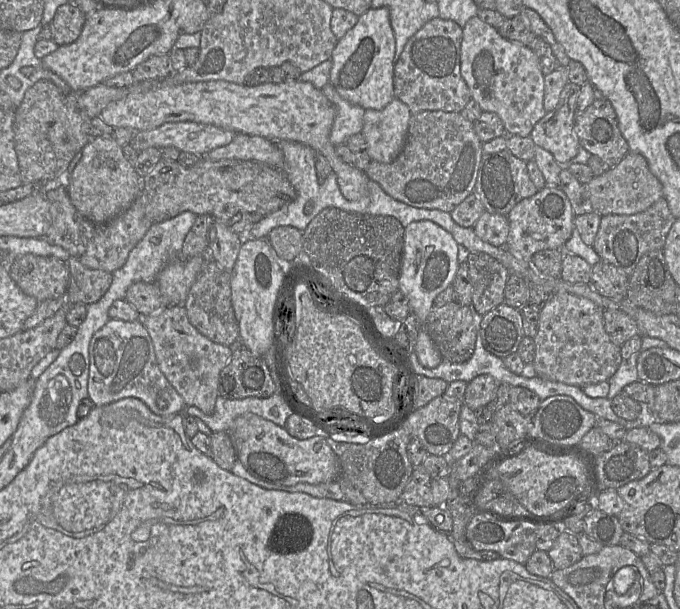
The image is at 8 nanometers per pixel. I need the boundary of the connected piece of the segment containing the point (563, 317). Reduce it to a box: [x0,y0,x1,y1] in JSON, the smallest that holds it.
[533,292,620,388]

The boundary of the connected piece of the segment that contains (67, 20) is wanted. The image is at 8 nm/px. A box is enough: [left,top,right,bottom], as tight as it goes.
[51,2,86,46]

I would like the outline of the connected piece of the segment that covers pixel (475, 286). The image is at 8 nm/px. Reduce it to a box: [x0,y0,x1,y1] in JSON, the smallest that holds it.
[468,252,509,315]

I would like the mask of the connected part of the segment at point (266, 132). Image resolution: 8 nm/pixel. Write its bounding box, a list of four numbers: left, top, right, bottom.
[100,80,368,201]

